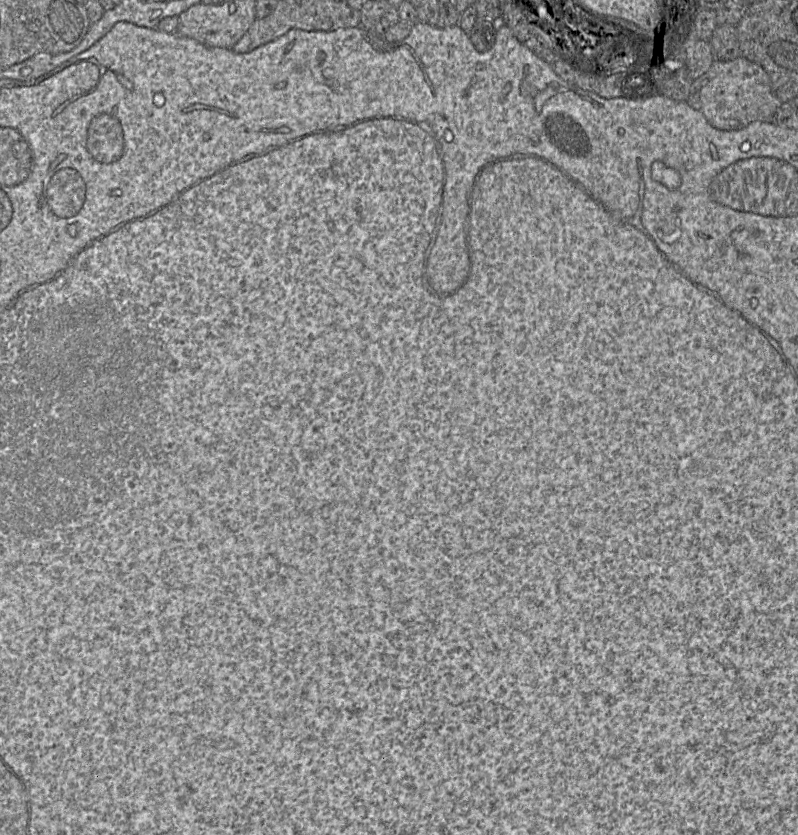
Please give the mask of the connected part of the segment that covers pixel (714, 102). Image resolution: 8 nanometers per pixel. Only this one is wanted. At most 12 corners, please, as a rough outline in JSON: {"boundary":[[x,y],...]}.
{"boundary":[[715,59],[686,102],[710,125],[773,122],[781,101],[764,68]]}

